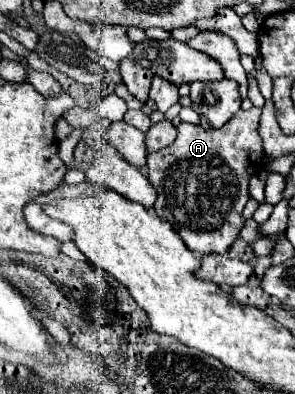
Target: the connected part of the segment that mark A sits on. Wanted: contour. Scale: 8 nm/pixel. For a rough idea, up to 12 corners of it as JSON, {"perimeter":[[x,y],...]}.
{"perimeter":[[259,108],[149,152],[155,212],[223,254],[263,168]]}

